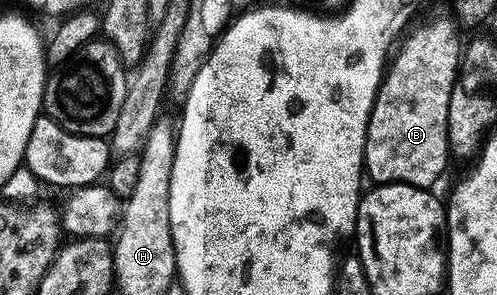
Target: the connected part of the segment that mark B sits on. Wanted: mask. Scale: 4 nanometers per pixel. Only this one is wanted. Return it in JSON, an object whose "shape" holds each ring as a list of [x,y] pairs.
{"shape":[[[435,19],[432,23],[417,28],[411,36],[408,34],[402,40],[403,48],[394,52],[386,68],[379,91],[375,95],[365,137],[363,166],[366,178],[372,184],[408,183],[414,187],[431,189],[436,186],[434,183],[442,177],[443,170],[447,167],[447,159],[451,155],[451,146],[447,144],[449,93],[453,93],[455,78],[459,76],[461,66],[461,43],[459,47],[456,24],[452,23],[447,19]]]}

